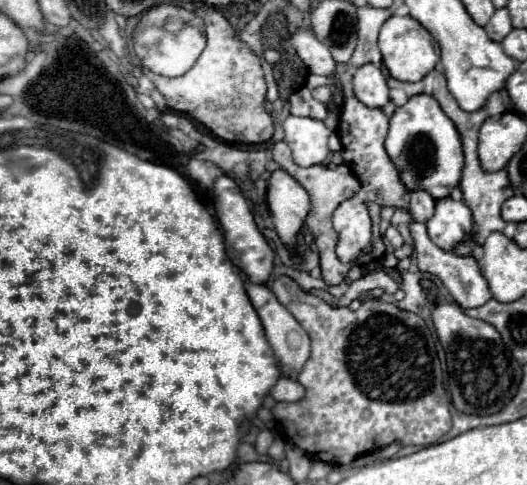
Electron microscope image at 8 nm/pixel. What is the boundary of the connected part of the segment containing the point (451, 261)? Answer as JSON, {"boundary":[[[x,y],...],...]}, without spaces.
{"boundary":[[[412,219],[412,223],[410,223],[408,229],[410,229],[410,235],[412,235],[414,245],[416,245],[416,255],[418,255],[418,267],[420,267],[420,271],[438,275],[440,281],[444,283],[444,287],[450,291],[450,295],[454,297],[454,301],[462,309],[480,307],[480,305],[484,305],[492,297],[492,293],[488,289],[488,283],[482,277],[482,273],[480,273],[480,267],[478,267],[476,259],[472,259],[472,257],[460,257],[460,255],[454,255],[454,253],[444,251],[438,245],[434,245],[428,239],[428,235],[426,235],[426,225],[424,223],[418,223],[418,221]]]}

